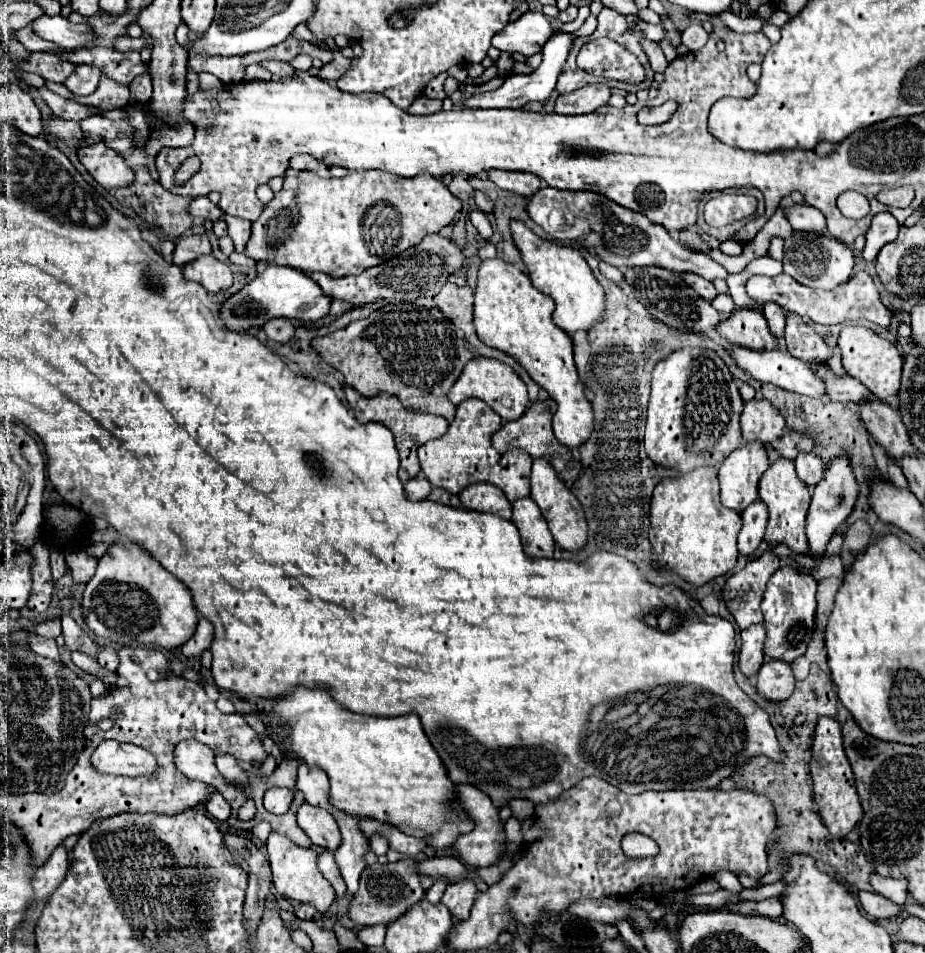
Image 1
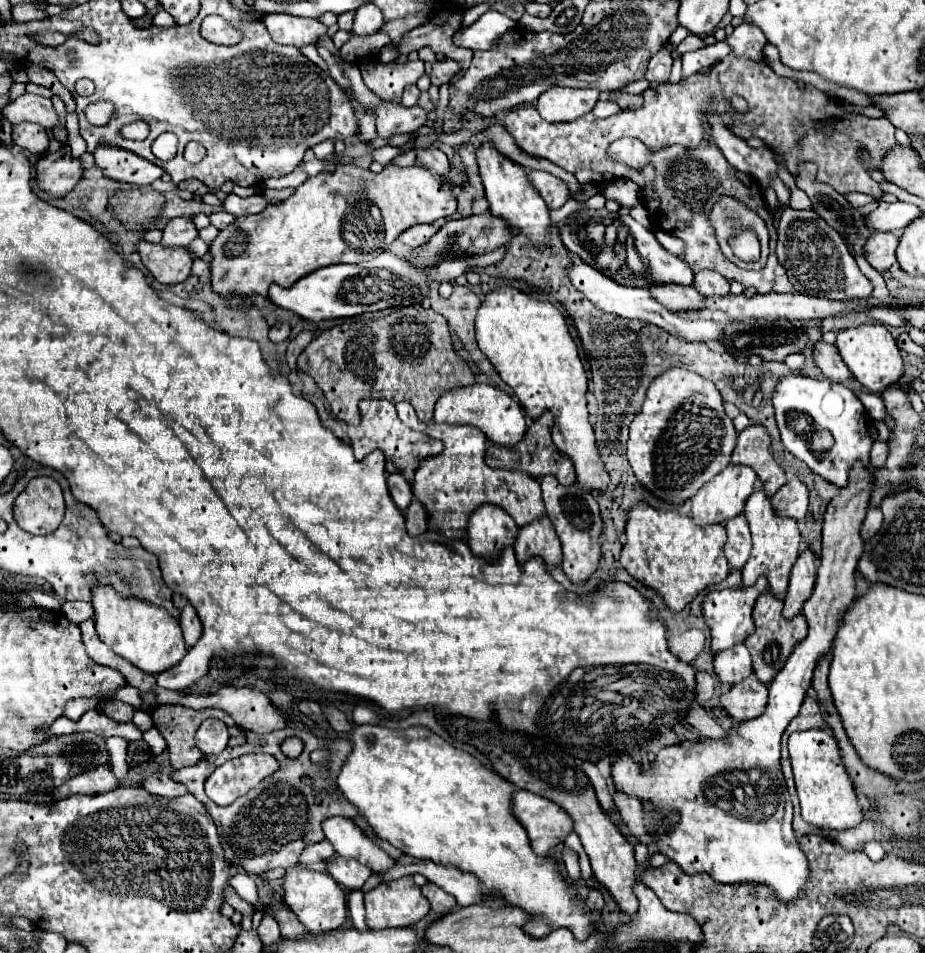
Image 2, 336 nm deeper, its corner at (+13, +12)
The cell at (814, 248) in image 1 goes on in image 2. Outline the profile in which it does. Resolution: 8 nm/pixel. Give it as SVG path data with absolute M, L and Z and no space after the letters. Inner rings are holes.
M775 176L769 186L777 192L779 202L783 204L783 214L777 230L777 258L785 266L787 276L797 292L809 296L821 296L827 300L853 300L853 298L869 298L873 292L873 284L863 276L855 258L849 254L845 240L833 230L825 220L821 220L811 210L793 210L789 208L789 190Z

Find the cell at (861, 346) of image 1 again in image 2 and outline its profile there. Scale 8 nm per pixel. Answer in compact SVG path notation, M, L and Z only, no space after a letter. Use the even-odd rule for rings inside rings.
M863 324L857 328L847 328L837 332L837 348L839 354L843 358L843 362L847 364L847 368L851 370L853 378L865 386L871 392L881 392L887 386L899 382L903 378L903 360L901 360L901 352L895 344L895 338L887 332L885 326L881 324Z

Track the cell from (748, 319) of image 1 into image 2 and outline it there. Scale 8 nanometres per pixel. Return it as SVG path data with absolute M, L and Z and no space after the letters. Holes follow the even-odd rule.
M655 284L649 288L651 296L669 310L691 310L703 304L703 296L693 286Z

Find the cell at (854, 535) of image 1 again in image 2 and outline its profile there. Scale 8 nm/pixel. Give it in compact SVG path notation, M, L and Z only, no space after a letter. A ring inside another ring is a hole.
M871 508L871 510L867 512L867 518L865 518L863 528L861 528L863 540L869 540L871 536L875 536L875 534L879 532L881 524L883 524L883 512L881 512L879 508Z

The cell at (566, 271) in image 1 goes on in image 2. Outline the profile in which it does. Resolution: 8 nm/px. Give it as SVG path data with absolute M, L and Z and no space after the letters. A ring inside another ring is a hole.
M483 142L477 148L477 164L481 170L481 178L483 178L483 186L485 186L485 194L489 200L489 210L507 220L515 230L519 230L521 234L529 236L529 240L533 244L541 244L541 240L545 240L549 236L549 208L543 202L541 194L537 192L537 188L529 182L527 178L527 170L523 166L519 166L517 162L513 162L511 158L499 154L493 146L493 142Z

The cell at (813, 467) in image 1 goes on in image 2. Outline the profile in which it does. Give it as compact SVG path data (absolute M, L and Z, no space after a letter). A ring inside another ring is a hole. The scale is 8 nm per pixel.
M791 478L773 498L771 498L771 506L775 510L775 514L783 516L783 518L793 518L793 520L803 520L807 516L807 506L809 506L809 492L807 486L797 480Z

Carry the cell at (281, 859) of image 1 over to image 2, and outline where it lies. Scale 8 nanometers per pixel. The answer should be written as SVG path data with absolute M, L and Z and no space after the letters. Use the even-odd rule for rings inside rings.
M299 866L287 868L285 874L285 904L295 912L299 922L313 934L331 932L347 922L347 904L343 888L327 872L311 872Z

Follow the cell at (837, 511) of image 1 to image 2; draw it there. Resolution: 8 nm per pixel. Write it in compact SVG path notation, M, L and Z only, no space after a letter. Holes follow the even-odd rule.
M803 550L801 556L797 558L797 562L793 566L793 572L791 572L789 588L787 588L787 594L785 594L785 606L783 606L785 620L791 620L793 616L801 614L803 604L813 594L813 586L815 586L815 560L817 558L809 550Z

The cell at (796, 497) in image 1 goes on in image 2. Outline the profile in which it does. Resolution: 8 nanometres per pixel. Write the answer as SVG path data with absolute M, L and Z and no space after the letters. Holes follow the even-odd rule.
M753 492L747 500L747 524L751 528L751 538L753 538L753 550L751 550L751 558L743 568L743 582L741 586L749 588L755 584L755 580L759 576L765 576L769 582L769 592L773 596L777 596L779 600L783 600L787 584L789 584L789 574L791 568L795 564L795 560L799 558L799 550L801 550L801 532L797 528L795 520L785 520L781 516L777 516L771 508L769 498L765 496L765 492Z

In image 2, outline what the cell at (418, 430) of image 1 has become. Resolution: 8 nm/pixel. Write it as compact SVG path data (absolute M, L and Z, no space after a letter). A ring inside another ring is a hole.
M361 400L359 404L361 412L361 424L359 426L349 426L347 436L351 440L351 448L355 458L361 462L369 452L379 448L385 454L387 460L387 472L399 472L407 480L413 480L415 470L419 468L421 460L437 456L443 450L441 440L433 440L423 432L415 432L409 426L405 426L395 410L395 404L389 400Z

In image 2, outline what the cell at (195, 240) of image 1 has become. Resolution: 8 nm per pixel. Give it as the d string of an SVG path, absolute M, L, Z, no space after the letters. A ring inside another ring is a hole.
M173 218L163 228L163 246L189 246L197 238L197 228L191 218Z

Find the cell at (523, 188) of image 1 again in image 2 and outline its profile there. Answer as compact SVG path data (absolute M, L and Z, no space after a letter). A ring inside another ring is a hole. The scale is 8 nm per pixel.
M529 170L529 178L531 178L531 182L535 184L535 188L539 190L539 194L543 196L545 204L549 206L549 210L561 208L561 206L571 198L569 186L567 186L561 178L553 176L553 174L549 174L549 172Z

